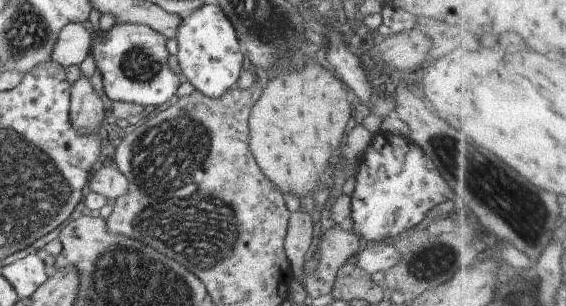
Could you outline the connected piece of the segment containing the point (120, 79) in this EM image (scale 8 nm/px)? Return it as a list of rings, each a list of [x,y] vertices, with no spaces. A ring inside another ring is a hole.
[[[113,23],[108,30],[98,29],[90,40],[94,68],[101,75],[102,88],[111,102],[159,106],[167,102],[179,86],[176,69],[169,63],[166,38],[150,26]]]

